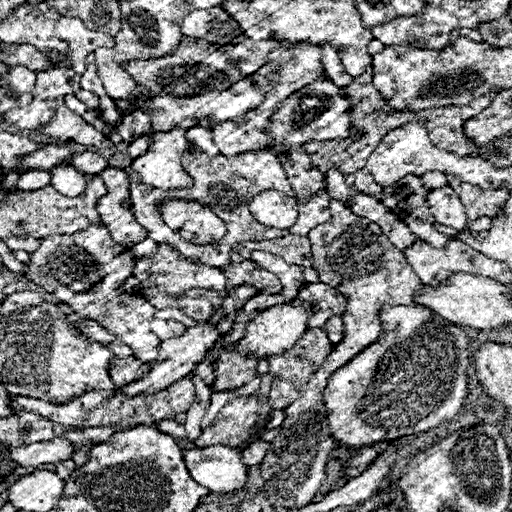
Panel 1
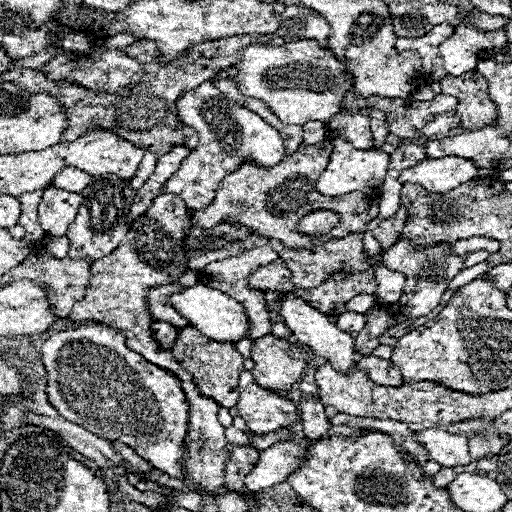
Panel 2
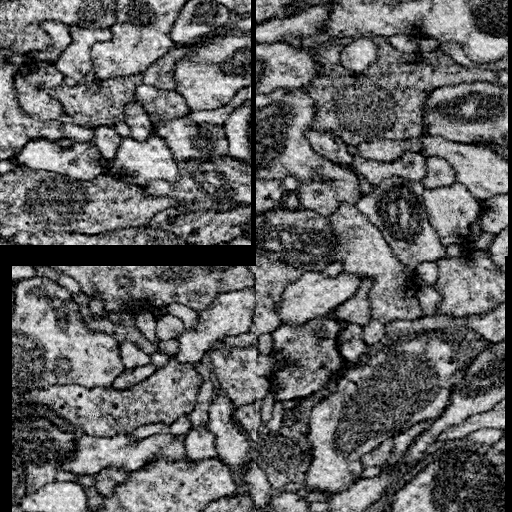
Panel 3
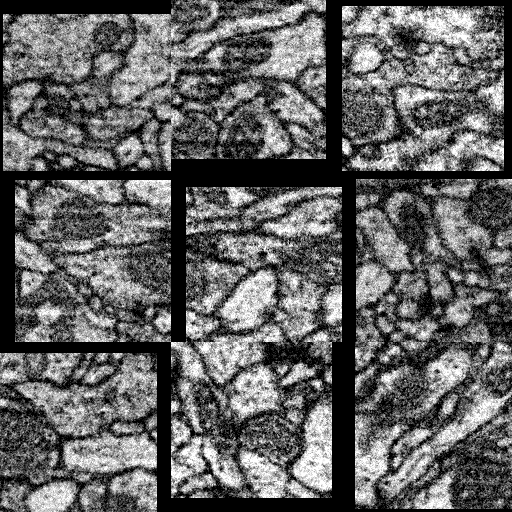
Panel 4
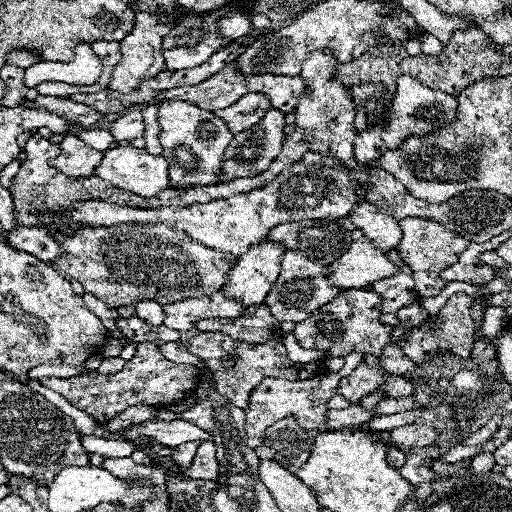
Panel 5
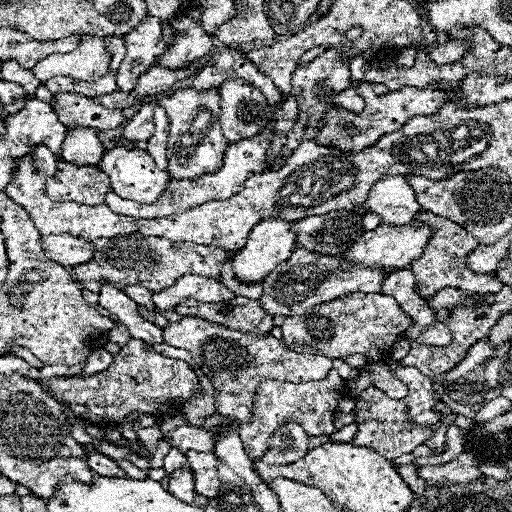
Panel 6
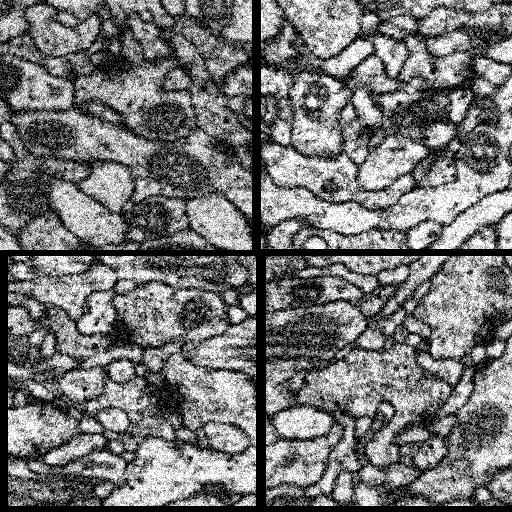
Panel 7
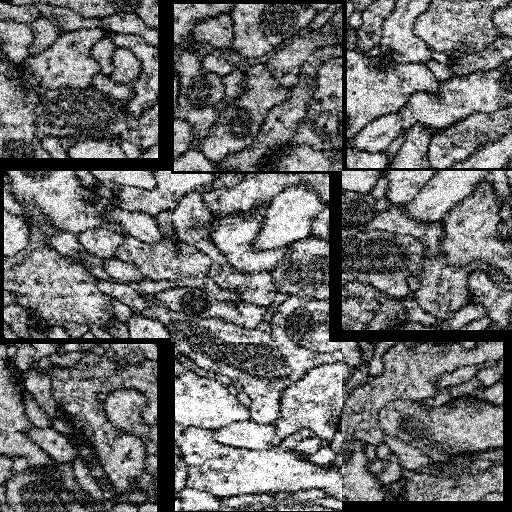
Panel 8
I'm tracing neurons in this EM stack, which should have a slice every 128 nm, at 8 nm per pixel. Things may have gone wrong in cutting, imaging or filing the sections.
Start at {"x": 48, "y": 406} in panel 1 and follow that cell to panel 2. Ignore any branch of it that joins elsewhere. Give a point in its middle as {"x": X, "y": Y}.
{"x": 420, "y": 406}

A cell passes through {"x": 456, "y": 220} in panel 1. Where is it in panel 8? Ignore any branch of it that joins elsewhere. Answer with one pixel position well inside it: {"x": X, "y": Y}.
{"x": 472, "y": 227}

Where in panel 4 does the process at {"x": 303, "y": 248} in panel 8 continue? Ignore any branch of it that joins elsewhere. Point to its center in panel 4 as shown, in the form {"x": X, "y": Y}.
{"x": 299, "y": 309}

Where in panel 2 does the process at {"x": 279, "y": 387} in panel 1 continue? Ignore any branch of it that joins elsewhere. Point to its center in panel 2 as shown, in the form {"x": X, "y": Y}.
{"x": 215, "y": 366}

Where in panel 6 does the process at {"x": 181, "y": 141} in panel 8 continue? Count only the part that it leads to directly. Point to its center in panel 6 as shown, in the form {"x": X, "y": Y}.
{"x": 157, "y": 144}

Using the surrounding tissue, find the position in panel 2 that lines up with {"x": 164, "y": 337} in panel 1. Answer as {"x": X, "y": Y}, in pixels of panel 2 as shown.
{"x": 350, "y": 339}

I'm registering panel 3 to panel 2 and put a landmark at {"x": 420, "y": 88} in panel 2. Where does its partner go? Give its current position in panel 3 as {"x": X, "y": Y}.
{"x": 85, "y": 77}

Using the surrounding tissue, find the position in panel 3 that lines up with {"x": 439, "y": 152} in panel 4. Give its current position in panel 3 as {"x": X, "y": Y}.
{"x": 443, "y": 147}

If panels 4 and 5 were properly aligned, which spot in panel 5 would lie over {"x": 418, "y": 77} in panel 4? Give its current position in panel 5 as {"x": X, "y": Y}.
{"x": 426, "y": 71}

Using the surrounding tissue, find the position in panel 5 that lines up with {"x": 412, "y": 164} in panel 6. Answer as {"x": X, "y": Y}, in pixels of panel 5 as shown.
{"x": 408, "y": 174}

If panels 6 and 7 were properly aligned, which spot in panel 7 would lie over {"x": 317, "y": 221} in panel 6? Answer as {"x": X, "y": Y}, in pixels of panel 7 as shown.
{"x": 185, "y": 212}

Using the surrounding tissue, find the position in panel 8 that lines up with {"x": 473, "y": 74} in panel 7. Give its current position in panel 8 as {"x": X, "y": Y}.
{"x": 27, "y": 78}

